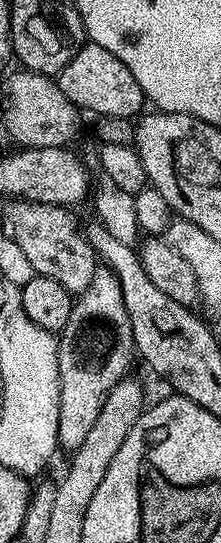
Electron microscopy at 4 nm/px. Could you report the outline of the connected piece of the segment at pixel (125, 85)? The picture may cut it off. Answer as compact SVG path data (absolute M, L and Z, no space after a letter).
M92 43L82 45L75 59L71 59L67 67L63 67L59 84L63 95L67 95L73 105L86 114L93 113L92 115L97 117L133 119L146 108L144 105L147 105L145 92L141 90L139 83L135 83L135 75L131 75L131 71L127 71L127 67L119 59L115 59L111 51Z

